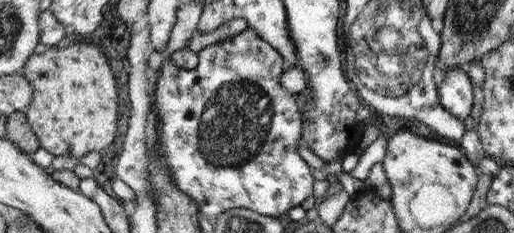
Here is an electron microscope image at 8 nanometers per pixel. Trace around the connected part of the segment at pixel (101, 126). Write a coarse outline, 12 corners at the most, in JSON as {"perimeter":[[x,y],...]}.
{"perimeter":[[87,43],[25,67],[43,147],[81,159],[119,137],[119,83]]}

